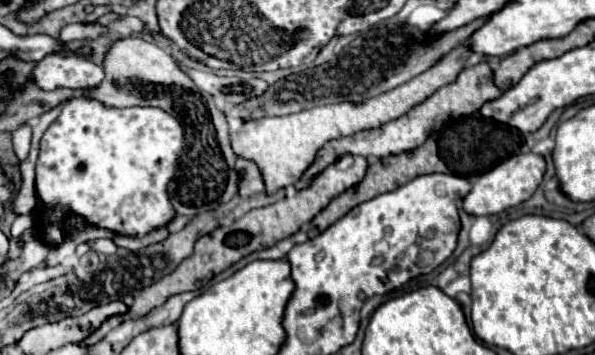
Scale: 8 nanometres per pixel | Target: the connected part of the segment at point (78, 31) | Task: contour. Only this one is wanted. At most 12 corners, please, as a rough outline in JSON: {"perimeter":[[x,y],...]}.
{"perimeter":[[73,23],[61,29],[59,39],[95,39],[109,31],[99,23]]}

